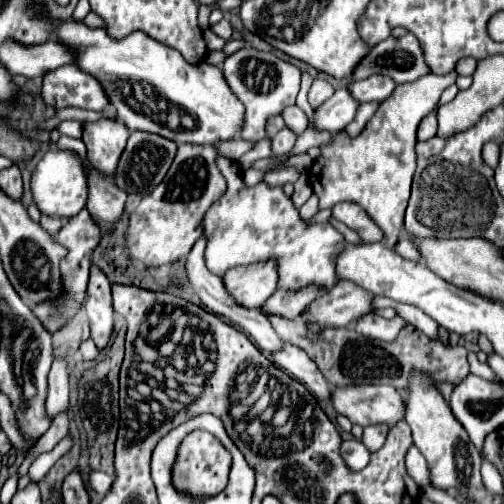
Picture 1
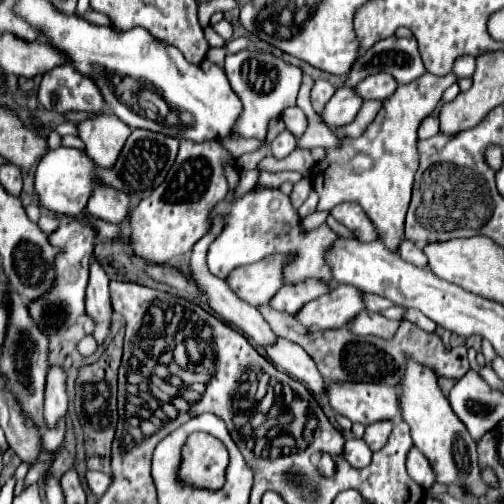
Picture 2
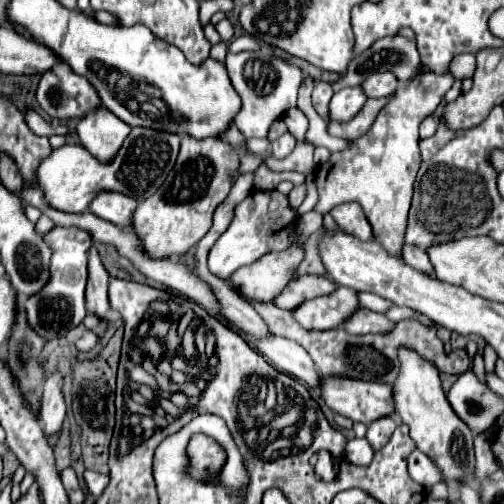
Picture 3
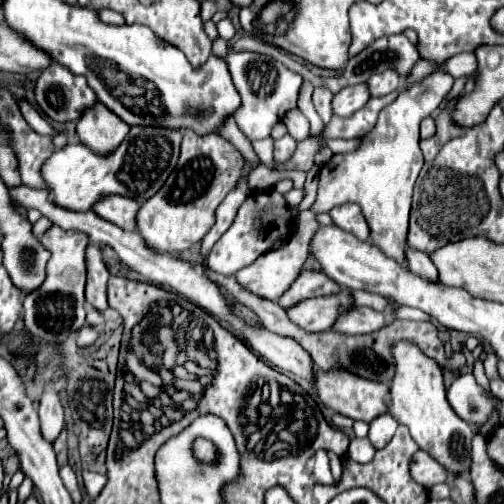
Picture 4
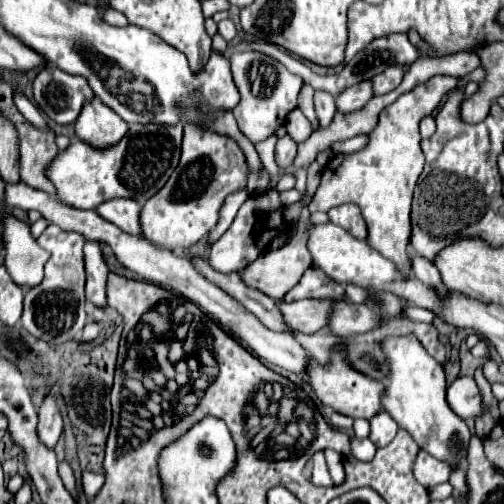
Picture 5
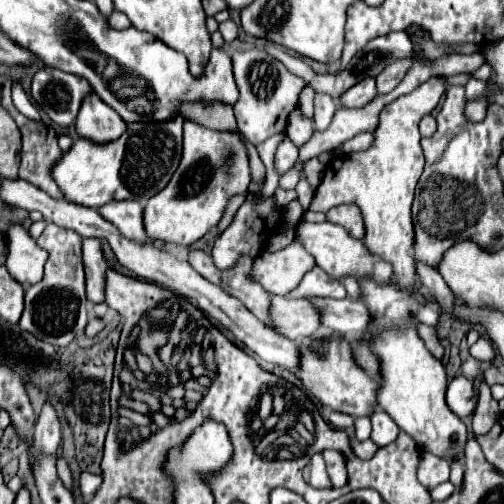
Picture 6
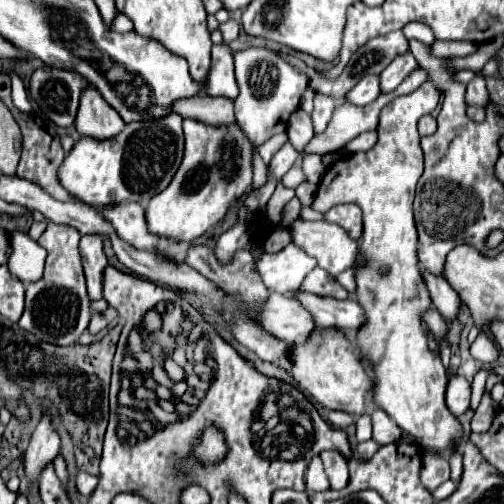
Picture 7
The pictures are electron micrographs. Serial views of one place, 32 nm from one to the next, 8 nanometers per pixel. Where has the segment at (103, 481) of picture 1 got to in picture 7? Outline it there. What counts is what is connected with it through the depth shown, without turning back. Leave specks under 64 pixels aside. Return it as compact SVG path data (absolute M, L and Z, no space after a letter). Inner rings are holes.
M78 472L78 476L76 476L76 488L78 488L78 492L82 496L88 498L92 494L92 490L96 488L96 484L98 484L98 478L96 476L90 476L86 472Z

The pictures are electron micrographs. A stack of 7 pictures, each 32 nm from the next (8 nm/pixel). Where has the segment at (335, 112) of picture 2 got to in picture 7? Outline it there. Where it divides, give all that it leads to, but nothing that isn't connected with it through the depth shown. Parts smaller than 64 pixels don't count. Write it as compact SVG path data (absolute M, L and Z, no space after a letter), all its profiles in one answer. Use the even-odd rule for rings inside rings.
M372 74L372 76L364 76L364 80L360 80L360 84L356 84L356 88L352 88L352 92L348 92L346 100L356 106L366 106L366 104L374 102L380 94L382 94L380 76Z

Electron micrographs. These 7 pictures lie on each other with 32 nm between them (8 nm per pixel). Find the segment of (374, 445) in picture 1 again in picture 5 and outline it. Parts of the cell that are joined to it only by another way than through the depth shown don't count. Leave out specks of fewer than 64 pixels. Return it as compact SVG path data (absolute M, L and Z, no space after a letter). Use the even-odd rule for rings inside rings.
M380 410L376 416L372 416L370 420L370 440L382 448L386 444L390 444L398 432L398 424L392 420L392 416L388 416L388 412Z

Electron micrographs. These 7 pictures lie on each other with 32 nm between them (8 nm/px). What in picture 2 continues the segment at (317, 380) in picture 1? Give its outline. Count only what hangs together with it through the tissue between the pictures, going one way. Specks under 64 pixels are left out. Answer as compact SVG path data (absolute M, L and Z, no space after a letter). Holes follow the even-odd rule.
M276 338L276 342L264 346L264 350L274 368L278 368L280 372L286 372L294 380L300 380L312 392L324 394L326 382L320 376L316 364L310 360L308 352L304 352L304 348L300 348L298 344L290 342L290 340Z

